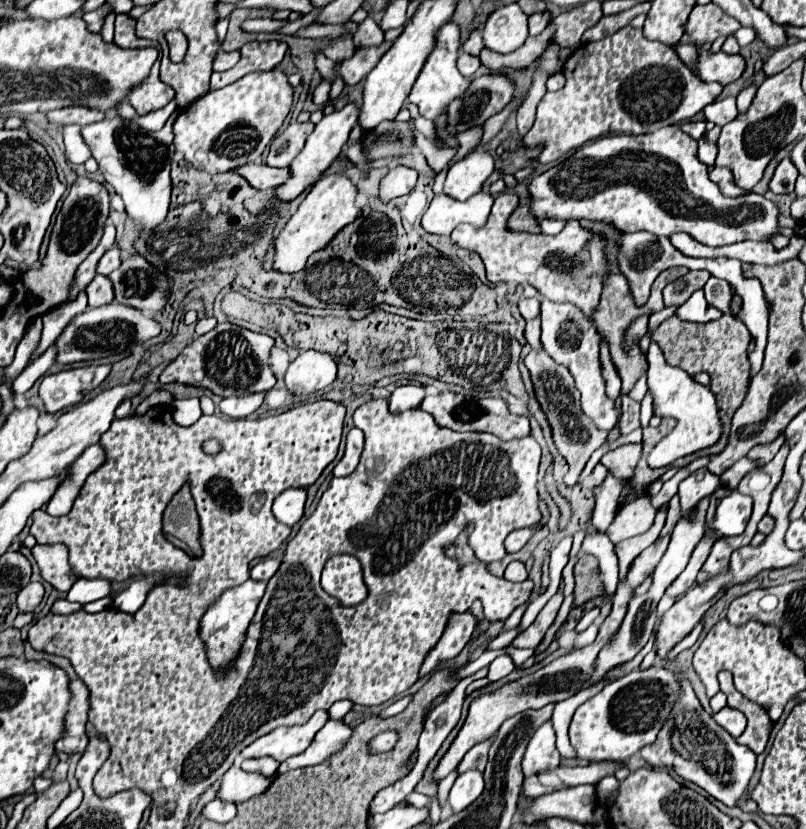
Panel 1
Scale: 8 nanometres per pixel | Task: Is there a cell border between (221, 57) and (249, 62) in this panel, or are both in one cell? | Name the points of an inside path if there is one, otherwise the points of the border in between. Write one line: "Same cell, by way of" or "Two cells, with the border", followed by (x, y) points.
Two cells, with the border (213, 71), (223, 72), (233, 68), (241, 58), (241, 52), (239, 50)

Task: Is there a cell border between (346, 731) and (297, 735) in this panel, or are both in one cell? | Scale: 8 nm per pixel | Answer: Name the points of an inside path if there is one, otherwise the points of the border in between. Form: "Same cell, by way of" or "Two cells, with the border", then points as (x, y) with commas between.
Two cells, with the border (280, 763), (305, 752), (310, 747), (318, 730), (323, 728), (324, 724), (331, 719)

